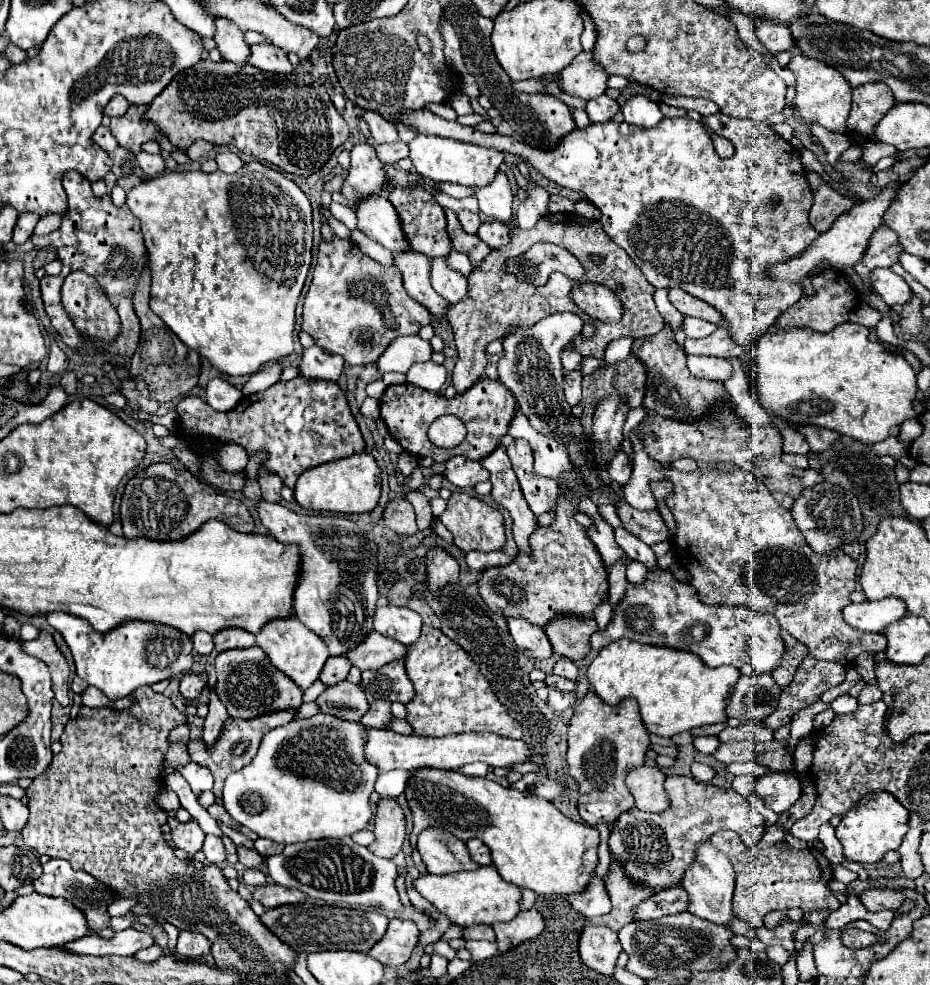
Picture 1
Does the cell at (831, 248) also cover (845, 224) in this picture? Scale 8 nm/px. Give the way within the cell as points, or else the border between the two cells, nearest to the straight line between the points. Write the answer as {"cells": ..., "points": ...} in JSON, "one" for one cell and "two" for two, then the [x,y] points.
{"cells":"one","points":[[841,236]]}

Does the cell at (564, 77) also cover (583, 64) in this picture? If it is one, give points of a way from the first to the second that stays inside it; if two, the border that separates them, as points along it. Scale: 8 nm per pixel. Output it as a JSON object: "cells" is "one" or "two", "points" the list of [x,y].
{"cells":"one","points":[[574,72]]}

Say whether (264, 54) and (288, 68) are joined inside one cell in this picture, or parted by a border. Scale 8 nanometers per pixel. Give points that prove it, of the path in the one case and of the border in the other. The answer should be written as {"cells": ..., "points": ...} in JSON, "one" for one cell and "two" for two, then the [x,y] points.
{"cells":"one","points":[[262,58]]}

